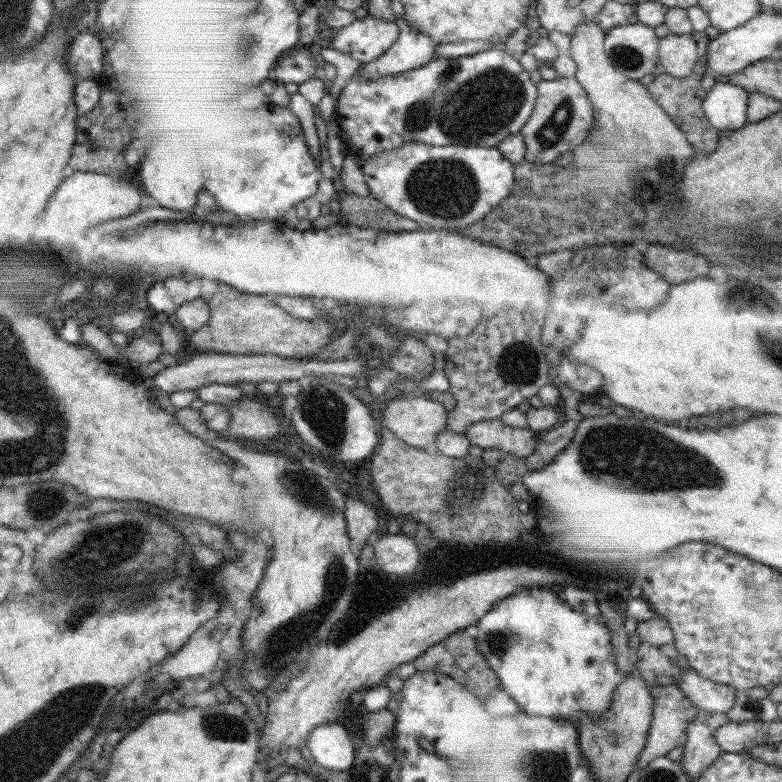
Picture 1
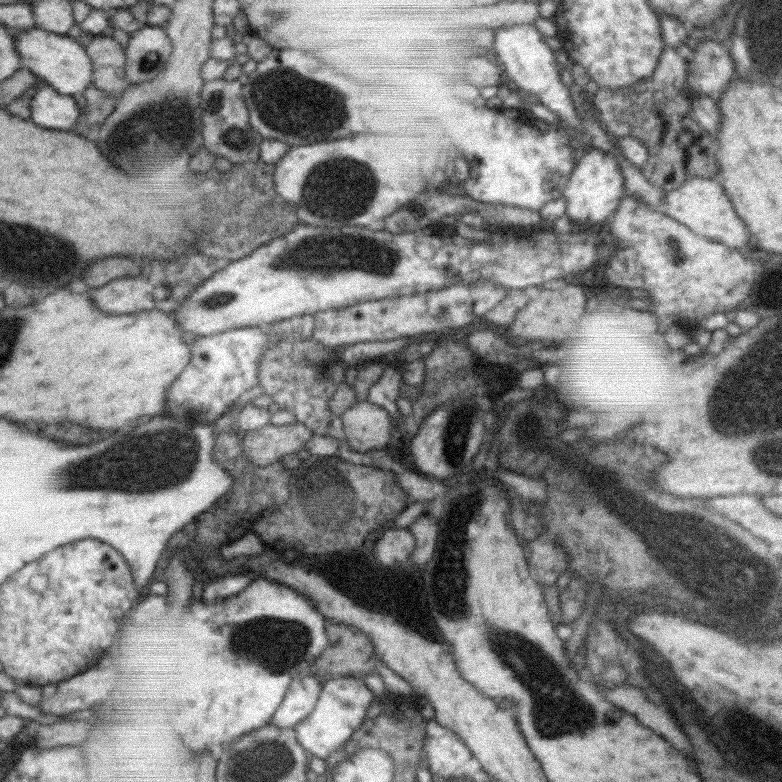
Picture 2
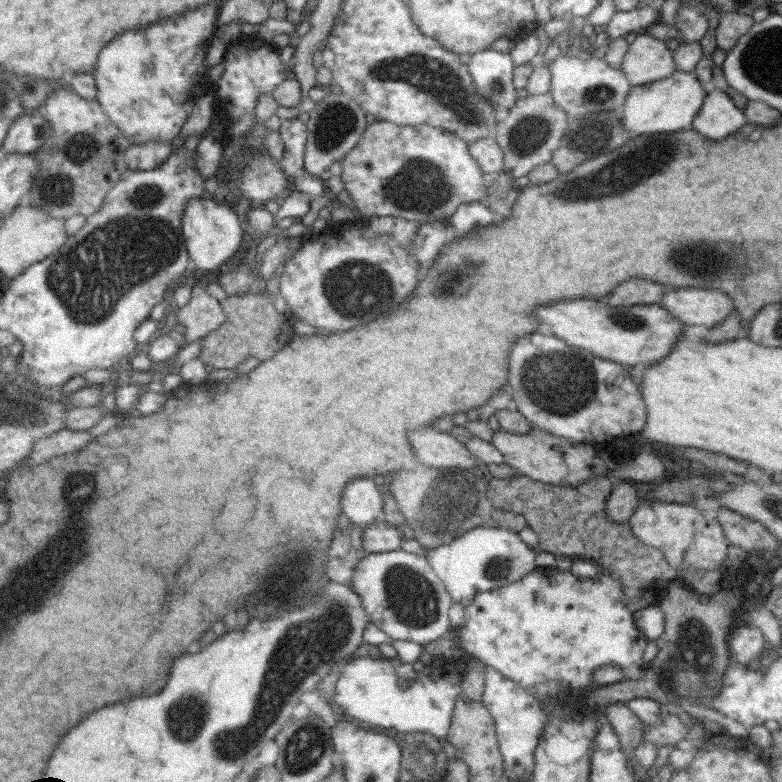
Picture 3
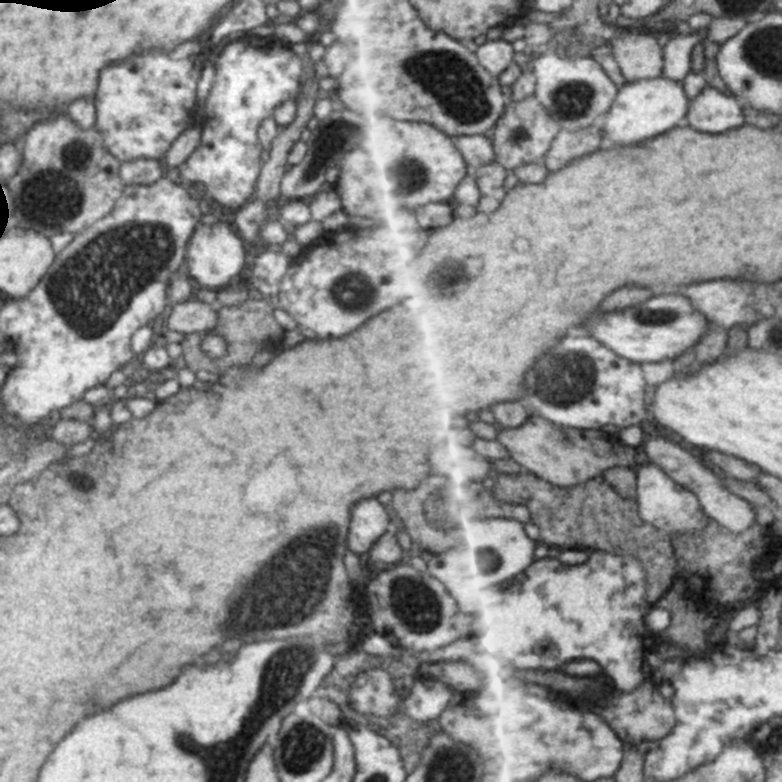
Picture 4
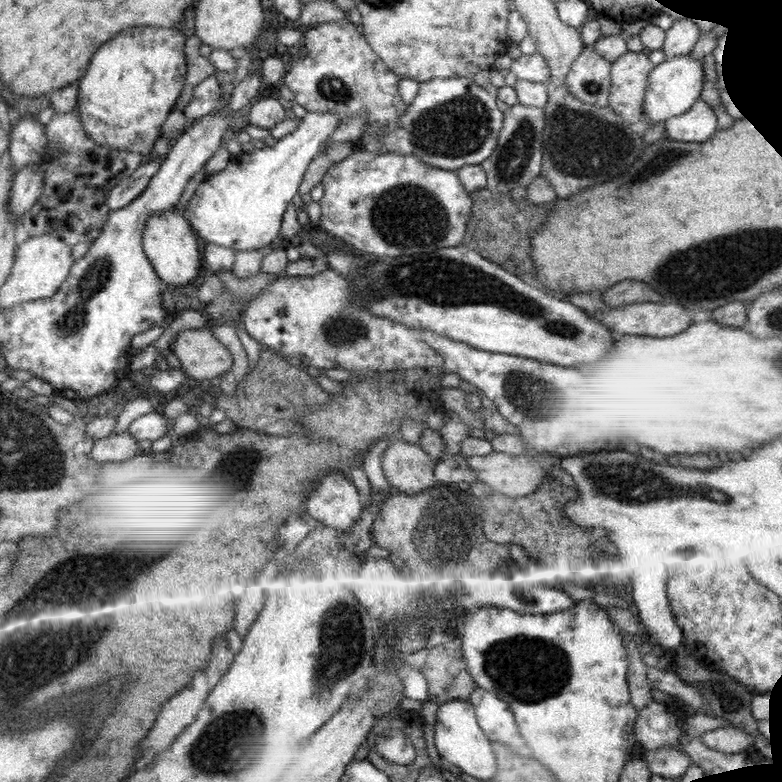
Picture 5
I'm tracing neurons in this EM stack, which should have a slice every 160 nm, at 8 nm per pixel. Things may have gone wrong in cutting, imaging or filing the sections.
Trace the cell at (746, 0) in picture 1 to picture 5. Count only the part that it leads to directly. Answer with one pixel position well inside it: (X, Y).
(682, 36)

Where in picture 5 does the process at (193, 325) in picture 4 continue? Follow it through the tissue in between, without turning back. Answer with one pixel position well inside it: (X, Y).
(202, 358)

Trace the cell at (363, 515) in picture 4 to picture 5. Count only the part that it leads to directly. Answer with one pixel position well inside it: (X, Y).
(334, 503)

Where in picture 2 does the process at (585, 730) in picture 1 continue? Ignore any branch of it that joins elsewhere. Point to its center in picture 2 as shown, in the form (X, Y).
(185, 781)

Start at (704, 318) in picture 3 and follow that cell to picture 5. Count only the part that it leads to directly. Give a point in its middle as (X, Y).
(661, 320)

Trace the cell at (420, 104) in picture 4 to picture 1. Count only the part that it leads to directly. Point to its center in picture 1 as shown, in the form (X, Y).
(368, 38)

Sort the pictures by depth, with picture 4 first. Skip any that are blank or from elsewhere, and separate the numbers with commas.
4, 3, 5, 2, 1

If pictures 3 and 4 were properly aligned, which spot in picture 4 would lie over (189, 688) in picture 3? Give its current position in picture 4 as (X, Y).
(190, 695)

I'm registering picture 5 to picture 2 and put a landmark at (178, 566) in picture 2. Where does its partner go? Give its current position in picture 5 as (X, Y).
(609, 579)

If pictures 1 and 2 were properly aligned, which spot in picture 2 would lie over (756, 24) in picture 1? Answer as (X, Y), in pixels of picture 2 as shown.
(19, 25)

